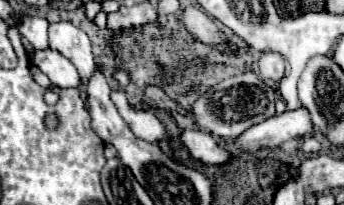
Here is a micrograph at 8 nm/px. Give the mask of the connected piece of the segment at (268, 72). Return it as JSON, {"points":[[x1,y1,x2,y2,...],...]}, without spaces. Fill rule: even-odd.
{"points":[[273,51,263,53,263,57,259,59,261,79,265,79,269,83,279,83,283,79,283,71,285,71,285,59,283,59,283,55,277,55]]}

